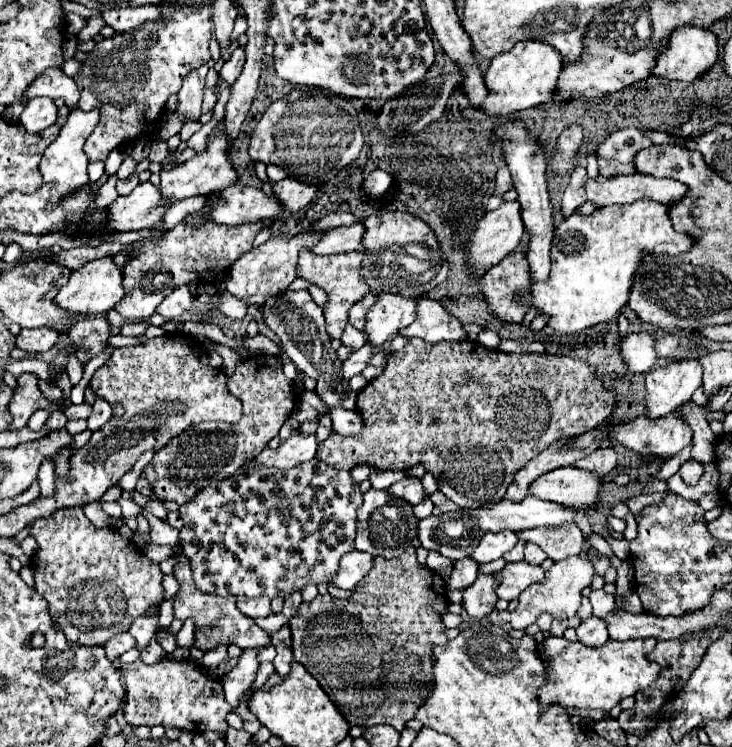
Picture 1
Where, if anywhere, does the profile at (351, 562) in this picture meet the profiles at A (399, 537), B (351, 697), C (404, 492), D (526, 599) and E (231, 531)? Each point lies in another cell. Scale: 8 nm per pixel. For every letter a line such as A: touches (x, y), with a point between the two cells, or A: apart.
A: touches (365, 551)
B: touches (364, 575)
C: apart
D: apart
E: touches (339, 564)

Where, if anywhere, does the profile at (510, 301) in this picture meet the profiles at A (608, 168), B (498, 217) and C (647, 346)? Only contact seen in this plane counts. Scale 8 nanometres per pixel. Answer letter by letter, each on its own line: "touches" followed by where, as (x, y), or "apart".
A: apart
B: touches (497, 262)
C: apart

